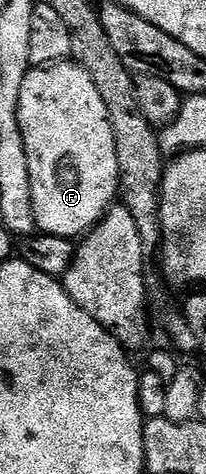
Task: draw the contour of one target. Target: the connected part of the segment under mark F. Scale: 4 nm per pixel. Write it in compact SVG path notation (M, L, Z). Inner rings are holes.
M73 62L35 67L24 78L24 86L20 90L18 121L24 138L24 146L28 152L28 170L32 174L32 206L34 207L35 225L48 236L81 237L101 220L104 213L112 207L119 195L116 142L112 138L112 126L108 122L108 110L104 110L104 98L100 98L100 90L96 90L96 86L92 86L92 78L88 78L85 70Z

